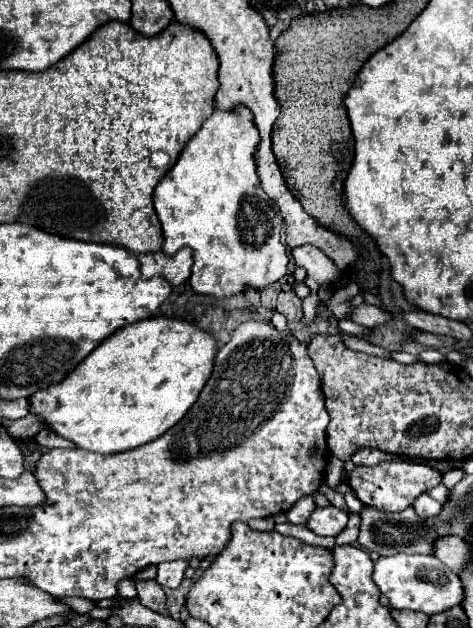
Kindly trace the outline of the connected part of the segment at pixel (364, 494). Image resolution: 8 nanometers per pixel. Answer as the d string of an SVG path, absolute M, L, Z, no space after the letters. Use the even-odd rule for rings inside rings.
M384 461L374 467L354 467L350 473L350 487L354 489L356 497L368 505L376 507L380 511L402 511L414 503L414 499L428 489L436 487L440 483L442 475L428 465L422 463L406 463L406 461Z

